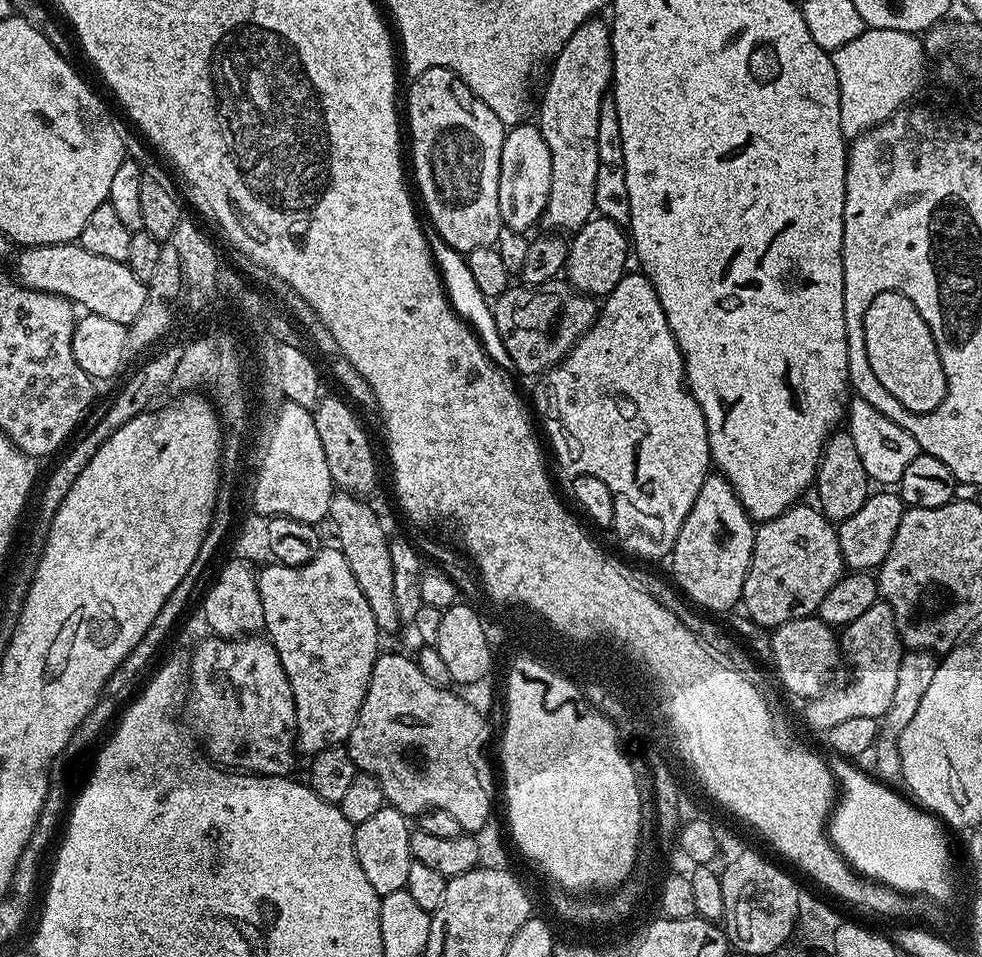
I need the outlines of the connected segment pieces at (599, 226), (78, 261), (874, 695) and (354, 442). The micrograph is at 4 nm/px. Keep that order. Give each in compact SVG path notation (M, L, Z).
M597 215L584 223L581 228L577 228L571 237L568 261L564 263L563 271L573 288L583 292L585 296L603 298L610 295L614 286L618 286L618 282L626 275L626 269L629 267L628 256L630 260L629 233L613 220Z
M79 243L55 244L21 249L16 260L17 281L26 288L54 293L71 300L77 307L91 315L112 322L129 325L138 318L148 298L147 285L134 277L126 262L92 254Z
M877 602L860 617L854 618L854 622L847 624L842 632L842 656L846 664L852 667L852 677L845 688L837 692L829 691L807 701L808 709L804 716L809 726L824 734L829 728L838 726L838 722L847 722L850 718L874 718L877 721L883 718L886 710L890 710L890 702L894 702L898 666L905 651L896 628L896 619L888 604Z
M326 394L317 401L312 410L314 426L325 451L333 485L341 491L364 498L376 486L376 460L370 440L352 410L354 408L343 397L340 398Z

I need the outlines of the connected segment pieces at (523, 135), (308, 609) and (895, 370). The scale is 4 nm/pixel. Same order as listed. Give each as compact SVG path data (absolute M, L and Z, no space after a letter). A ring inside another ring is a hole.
M525 122L509 127L504 133L502 158L498 174L498 210L503 227L527 233L541 223L546 202L550 198L550 146L542 138L535 123Z
M321 547L319 554L302 566L268 562L264 569L259 569L256 578L264 615L263 631L278 650L296 703L296 746L301 753L307 754L334 748L347 741L366 698L374 662L381 651L382 633L374 622L370 602L366 602L366 594L358 590L358 582L354 582L354 574L350 574L350 566L339 547L331 547Z
M883 291L870 302L863 316L863 342L870 368L878 382L912 413L933 412L945 400L948 384L930 328L910 298L898 291Z

